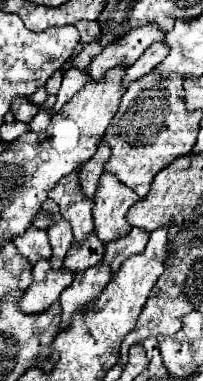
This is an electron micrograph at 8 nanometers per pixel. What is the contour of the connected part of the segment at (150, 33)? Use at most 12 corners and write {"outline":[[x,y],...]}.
{"outline":[[157,24],[131,28],[105,46],[89,68],[101,80],[119,64],[131,66],[165,32]]}

